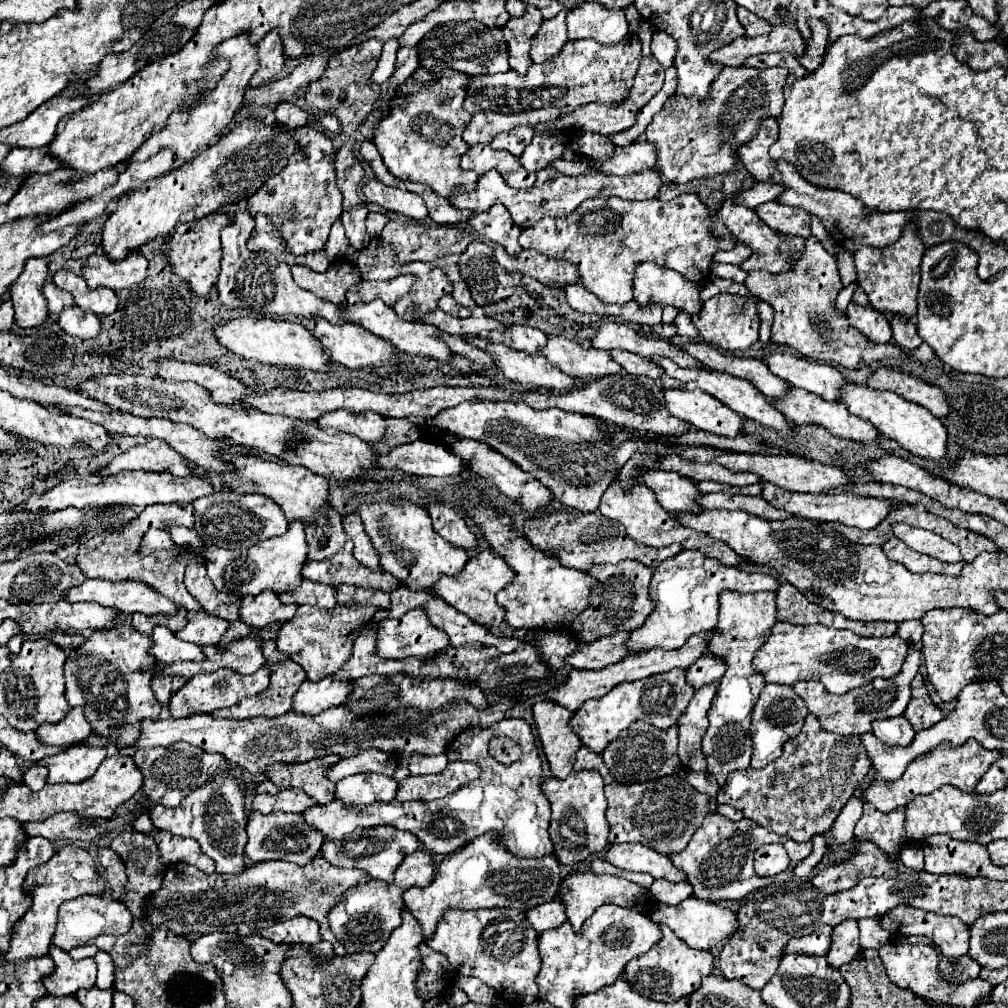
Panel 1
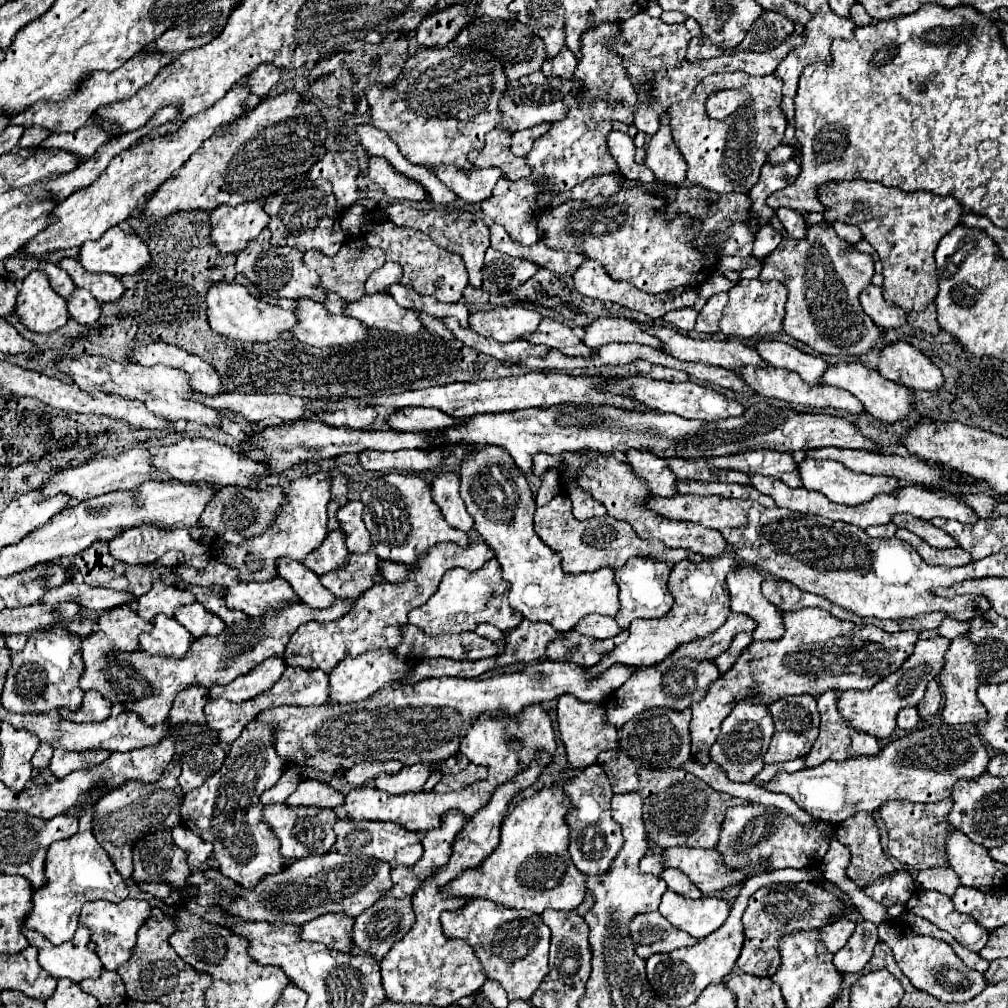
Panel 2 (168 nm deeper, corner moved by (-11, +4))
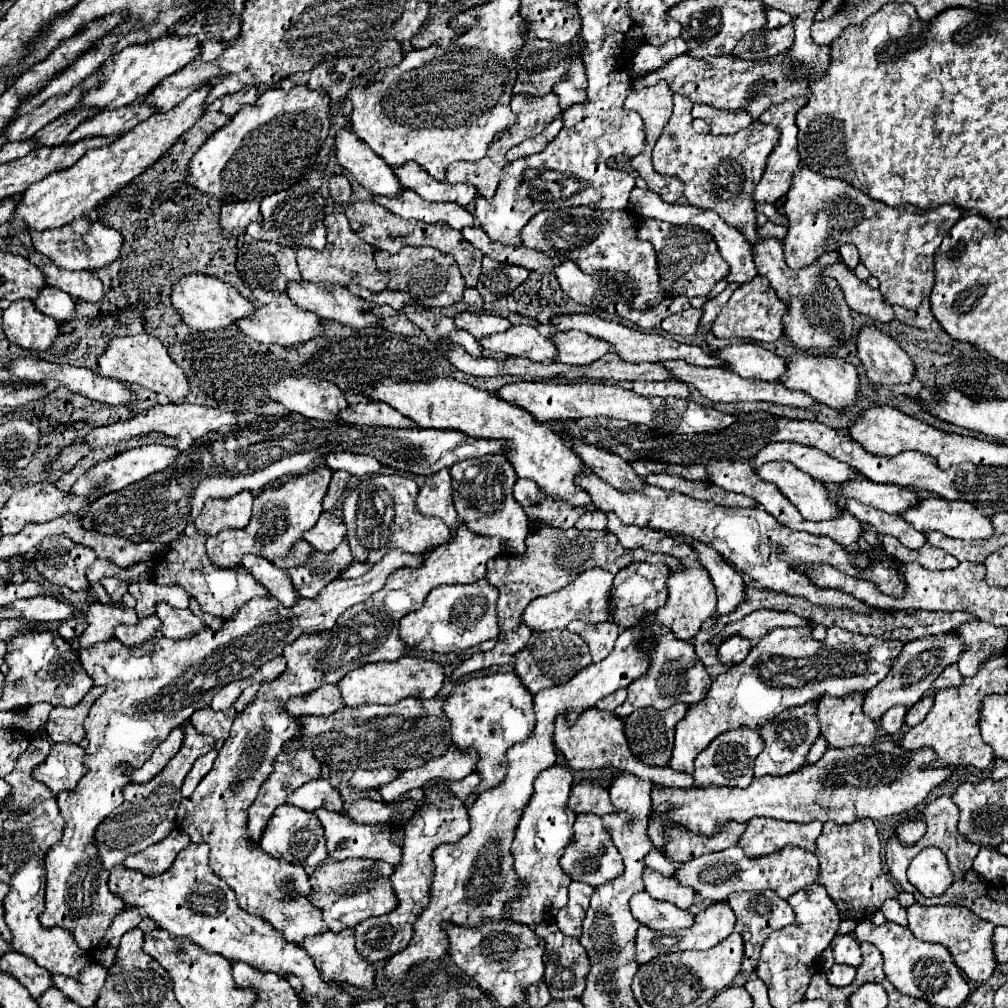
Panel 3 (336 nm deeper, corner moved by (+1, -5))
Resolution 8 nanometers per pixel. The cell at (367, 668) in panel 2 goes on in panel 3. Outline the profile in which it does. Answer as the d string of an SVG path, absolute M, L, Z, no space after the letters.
M406 655L392 663L372 663L366 667L360 667L356 671L350 671L340 683L338 689L342 693L344 705L356 707L364 703L382 703L382 705L394 705L406 697L416 699L432 699L438 695L438 691L444 685L444 665L426 657Z

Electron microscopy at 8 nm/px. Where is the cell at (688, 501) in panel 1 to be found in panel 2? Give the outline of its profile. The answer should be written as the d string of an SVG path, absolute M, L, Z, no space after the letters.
M630 450L626 452L626 456L628 456L628 464L632 466L632 470L648 482L654 496L672 498L678 492L676 476L668 468L666 458L656 458L654 454L644 454L640 450Z

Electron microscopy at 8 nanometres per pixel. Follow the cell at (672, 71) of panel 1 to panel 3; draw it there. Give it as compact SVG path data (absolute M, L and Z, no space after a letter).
M788 23L778 29L758 29L746 33L732 53L742 59L762 61L788 51L792 43L794 43L794 25Z

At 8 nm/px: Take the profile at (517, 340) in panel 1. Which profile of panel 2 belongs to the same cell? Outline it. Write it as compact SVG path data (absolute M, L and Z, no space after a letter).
M510 306L510 308L496 308L496 310L472 314L470 328L498 342L512 342L512 338L524 340L526 334L536 332L540 320L542 316L536 310Z

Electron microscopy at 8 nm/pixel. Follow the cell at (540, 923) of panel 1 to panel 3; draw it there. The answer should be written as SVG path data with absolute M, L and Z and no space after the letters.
M554 921L538 923L538 927L534 931L536 931L538 937L542 937L546 941L546 953L544 953L546 971L544 971L544 981L548 985L548 991L550 991L552 999L580 997L584 993L586 975L590 971L590 959L588 959L584 947L580 945L580 941L574 939L574 937L562 935L562 931L556 927Z

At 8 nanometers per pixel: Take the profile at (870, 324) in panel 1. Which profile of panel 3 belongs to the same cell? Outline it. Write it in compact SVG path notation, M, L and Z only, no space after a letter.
M828 265L822 269L822 275L830 275L830 279L838 281L850 309L870 315L880 323L890 323L894 319L892 305L884 301L882 293L878 289L870 289L866 281L856 279L856 275L846 265Z

